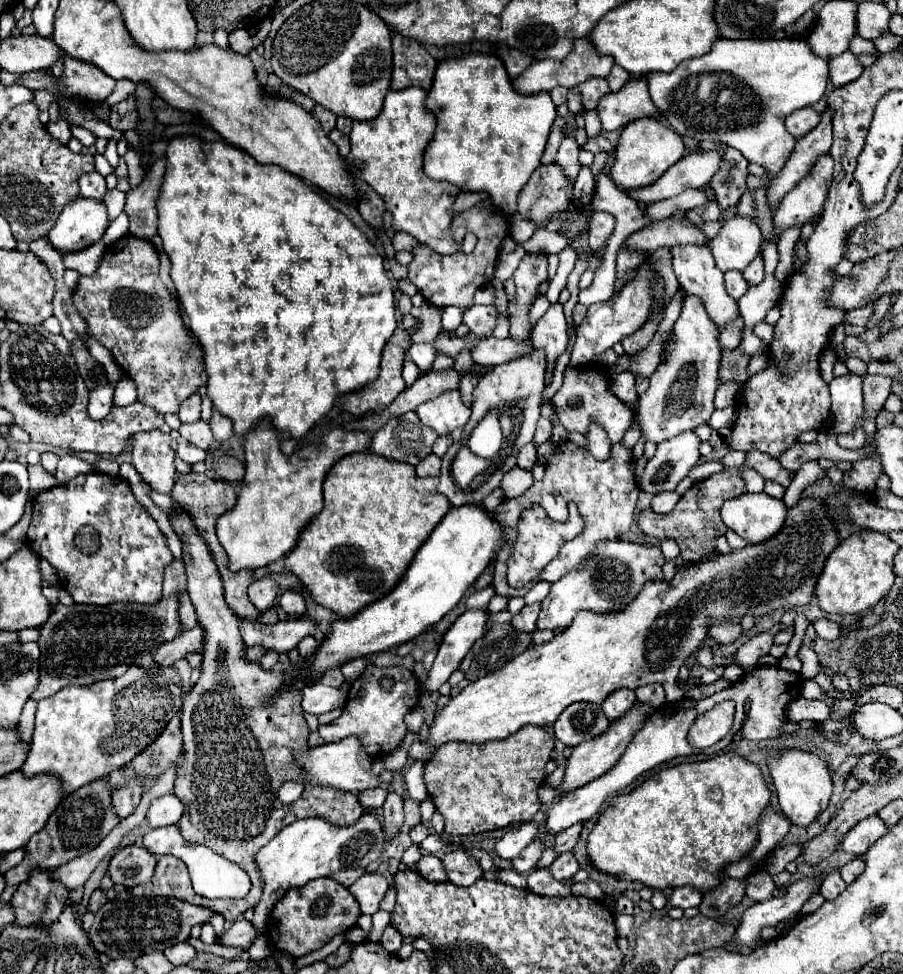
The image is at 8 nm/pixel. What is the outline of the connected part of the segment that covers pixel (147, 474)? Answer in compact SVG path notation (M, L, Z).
M157 431L137 433L131 439L133 457L131 463L137 473L151 485L151 489L159 493L171 493L171 485L175 483L175 451L171 449L171 437Z

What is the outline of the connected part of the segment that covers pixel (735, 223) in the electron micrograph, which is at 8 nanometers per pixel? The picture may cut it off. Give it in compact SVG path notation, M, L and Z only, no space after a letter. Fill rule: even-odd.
M735 215L733 219L725 221L709 245L713 247L713 257L721 271L743 271L759 253L761 231L751 219Z

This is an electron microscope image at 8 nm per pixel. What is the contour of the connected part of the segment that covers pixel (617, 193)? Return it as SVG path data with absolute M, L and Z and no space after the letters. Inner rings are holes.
M601 173L597 179L593 205L597 211L609 211L617 221L615 231L607 243L607 251L611 251L611 253L617 253L619 247L623 245L623 241L631 233L635 233L651 223L651 221L647 221L645 213L641 213L639 205L633 199L627 199L625 193L619 187L615 187L615 183L605 173Z

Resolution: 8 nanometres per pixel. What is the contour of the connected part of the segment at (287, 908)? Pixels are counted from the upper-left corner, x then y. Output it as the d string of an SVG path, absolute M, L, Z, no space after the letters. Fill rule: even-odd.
M325 877L325 879L315 879L305 887L289 889L285 897L271 911L271 919L267 921L267 935L277 949L287 951L293 957L301 957L305 953L321 949L337 933L351 929L357 917L359 917L359 905L355 897L349 893L349 889Z

